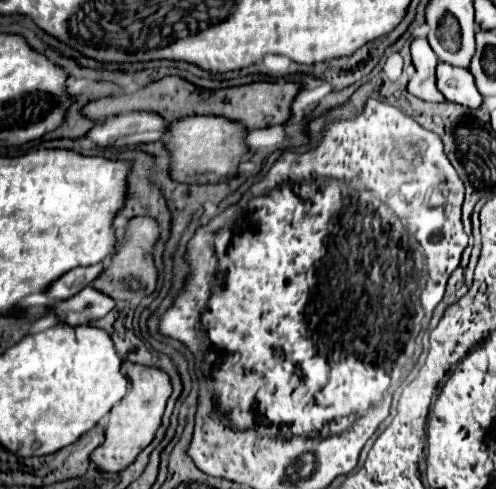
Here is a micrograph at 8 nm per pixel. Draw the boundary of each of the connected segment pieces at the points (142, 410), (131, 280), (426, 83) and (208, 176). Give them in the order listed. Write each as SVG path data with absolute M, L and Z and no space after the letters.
M127 364L127 376L131 380L129 390L127 390L125 398L109 412L105 442L91 456L91 460L97 464L97 468L103 468L105 472L121 472L139 456L139 452L145 446L149 446L153 442L153 438L161 426L161 418L163 418L167 400L173 392L171 376L157 366Z
M145 216L145 218L129 220L129 224L127 224L129 242L119 246L117 254L113 256L113 264L103 270L103 276L99 276L99 280L95 280L95 288L109 294L117 302L119 300L133 300L133 298L143 300L149 294L153 294L155 286L157 286L157 266L153 260L153 250L159 240L159 234L161 234L161 226L155 218Z
M415 38L411 42L411 56L415 66L415 76L409 80L409 92L425 102L445 102L437 88L437 56L425 38Z
M189 116L169 124L169 134L163 138L165 146L173 156L171 174L179 182L215 184L223 178L239 174L239 164L251 154L247 146L247 128L235 120L223 116Z

